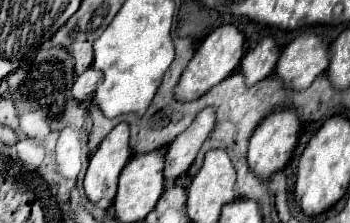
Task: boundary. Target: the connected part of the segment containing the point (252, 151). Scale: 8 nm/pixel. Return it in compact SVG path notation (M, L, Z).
M293 109L267 115L249 141L247 161L251 171L265 181L277 171L283 171L297 145L297 137L299 117Z

